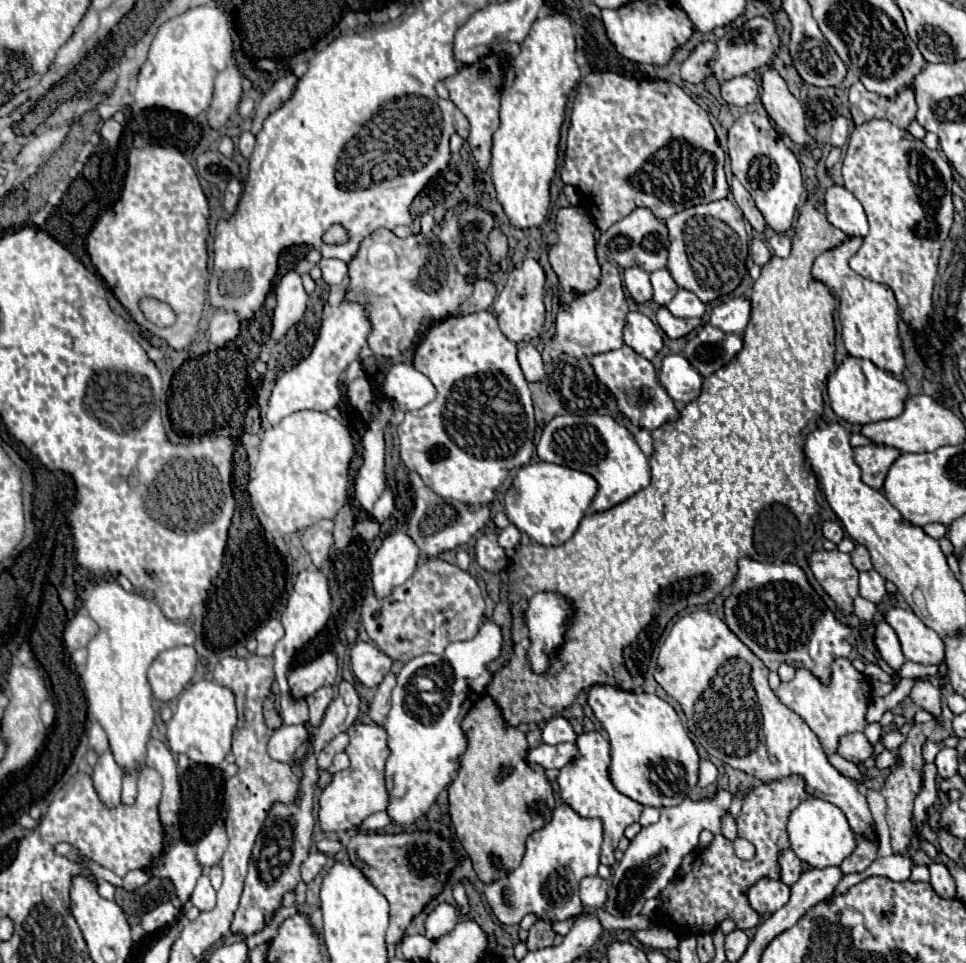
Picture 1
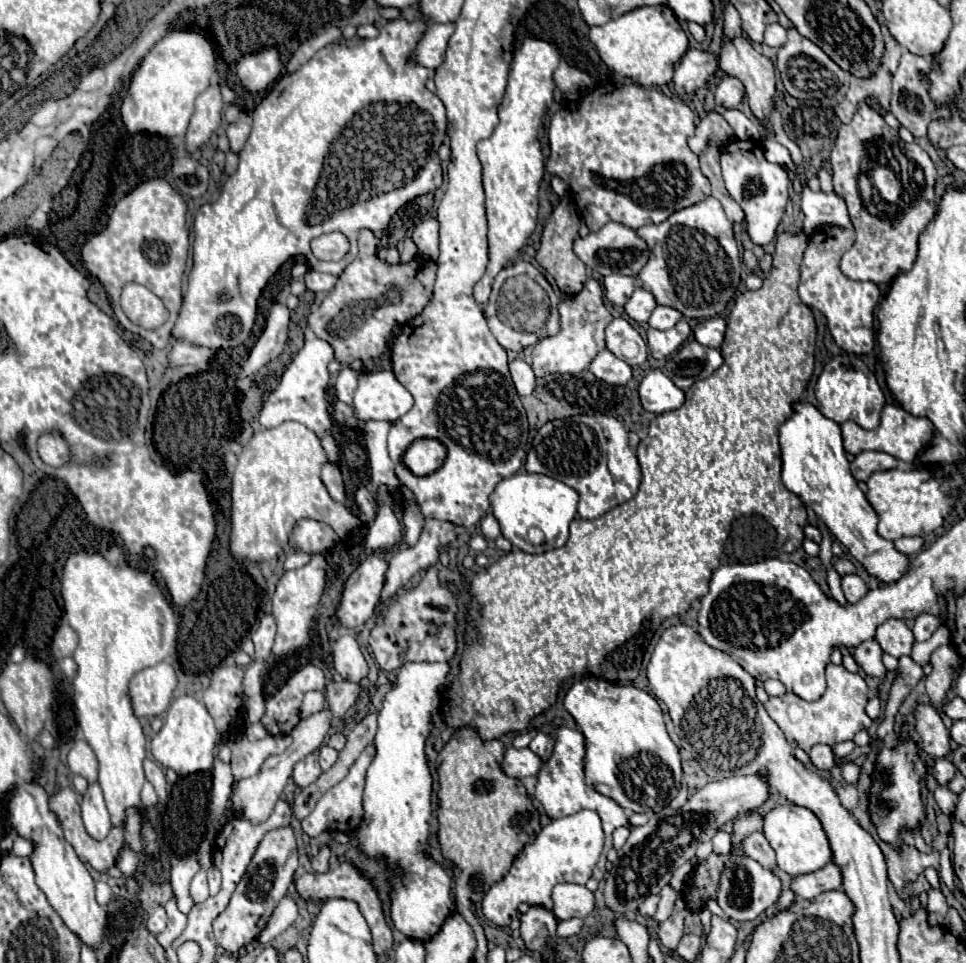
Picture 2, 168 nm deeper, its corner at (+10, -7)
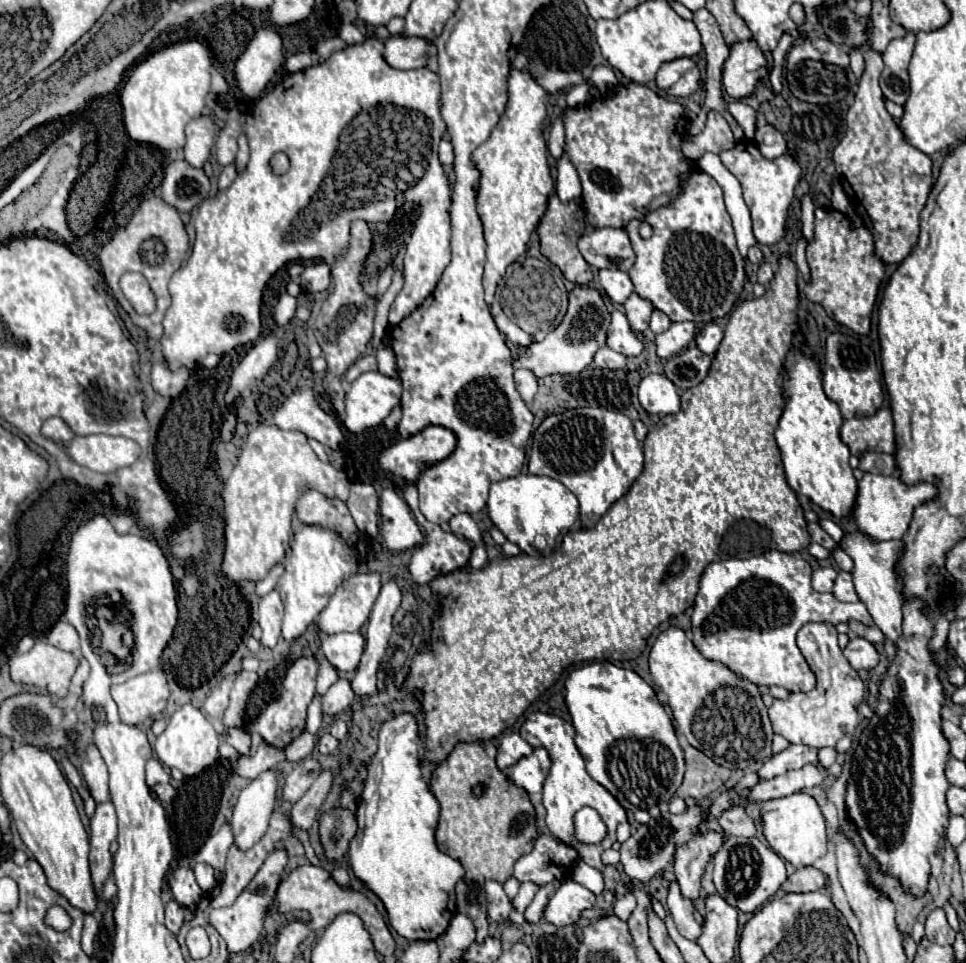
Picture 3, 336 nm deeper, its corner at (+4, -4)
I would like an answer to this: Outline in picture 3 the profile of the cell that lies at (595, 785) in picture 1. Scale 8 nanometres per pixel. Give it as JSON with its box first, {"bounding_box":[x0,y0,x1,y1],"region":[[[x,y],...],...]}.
{"bounding_box":[519,711,627,871],"region":[[[537,711],[537,719],[527,719],[521,727],[519,727],[519,735],[531,745],[531,747],[543,747],[547,749],[549,757],[551,757],[551,771],[545,779],[545,787],[543,787],[543,805],[547,809],[547,829],[551,831],[553,837],[557,837],[559,841],[565,841],[571,845],[571,821],[573,815],[581,809],[581,807],[591,807],[599,813],[599,817],[603,819],[605,827],[607,827],[607,837],[599,843],[599,845],[575,845],[579,859],[583,859],[587,865],[603,871],[603,863],[601,863],[601,851],[609,849],[615,843],[615,827],[621,821],[627,821],[625,817],[625,809],[617,803],[617,799],[605,789],[601,787],[597,781],[593,781],[585,769],[585,761],[575,745],[575,729],[571,723],[563,721],[557,715],[549,715],[549,713],[541,713]]]}

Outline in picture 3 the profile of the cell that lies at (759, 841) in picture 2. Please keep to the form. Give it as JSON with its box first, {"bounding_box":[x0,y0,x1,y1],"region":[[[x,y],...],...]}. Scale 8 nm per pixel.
{"bounding_box":[719,807,757,837],"region":[[[741,807],[725,809],[719,817],[719,825],[727,835],[739,835],[739,837],[755,837],[755,831],[757,831],[755,823]]]}

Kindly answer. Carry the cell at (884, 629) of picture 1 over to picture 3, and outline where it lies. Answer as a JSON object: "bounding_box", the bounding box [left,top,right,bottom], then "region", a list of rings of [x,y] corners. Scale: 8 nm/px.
{"bounding_box":[843,637,879,671],"region":[[[855,637],[847,643],[847,647],[843,649],[843,655],[845,659],[849,661],[849,665],[855,669],[855,671],[861,671],[861,669],[871,669],[879,663],[879,655],[875,651],[875,647],[863,639],[863,637]]]}

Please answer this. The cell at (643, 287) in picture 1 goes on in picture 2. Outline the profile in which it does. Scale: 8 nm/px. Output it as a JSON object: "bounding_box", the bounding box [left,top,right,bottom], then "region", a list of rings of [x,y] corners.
{"bounding_box":[603,274,635,306],"region":[[[611,274],[603,278],[603,286],[605,286],[605,296],[611,304],[615,306],[623,306],[629,296],[633,294],[635,288],[635,280],[631,276],[623,276],[623,274]]]}

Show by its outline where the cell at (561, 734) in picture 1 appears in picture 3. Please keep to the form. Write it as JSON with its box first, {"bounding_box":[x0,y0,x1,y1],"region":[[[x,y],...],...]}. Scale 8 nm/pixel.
{"bounding_box":[505,749,551,793],"region":[[[533,749],[533,753],[529,757],[523,757],[515,765],[511,765],[505,771],[505,777],[513,785],[525,789],[527,793],[541,793],[543,781],[549,773],[549,767],[551,767],[551,759],[549,759],[547,751]]]}

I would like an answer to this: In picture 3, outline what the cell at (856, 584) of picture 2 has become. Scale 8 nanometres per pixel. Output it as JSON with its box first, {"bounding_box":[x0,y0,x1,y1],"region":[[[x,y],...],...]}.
{"bounding_box":[831,571,857,601],"region":[[[839,571],[839,577],[831,589],[831,593],[839,599],[839,601],[857,601],[857,591],[853,587],[853,577],[851,573],[845,573],[845,571]]]}

